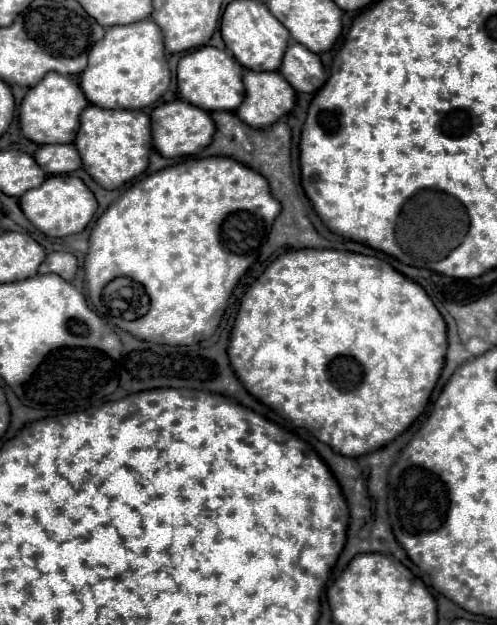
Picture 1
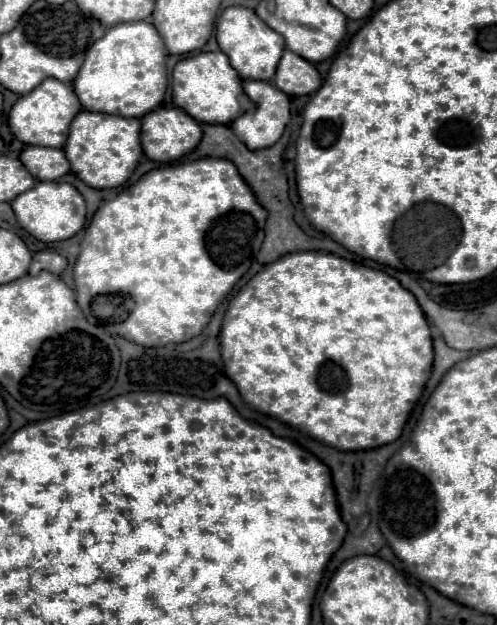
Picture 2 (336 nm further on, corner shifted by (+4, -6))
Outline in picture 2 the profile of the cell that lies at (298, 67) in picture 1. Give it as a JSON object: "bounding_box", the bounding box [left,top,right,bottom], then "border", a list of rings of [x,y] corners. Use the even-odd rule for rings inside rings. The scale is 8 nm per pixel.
{"bounding_box":[275,51,321,97],"border":[[[285,51],[275,73],[275,85],[293,97],[309,95],[321,87],[321,75],[303,57],[295,55],[293,51]]]}

